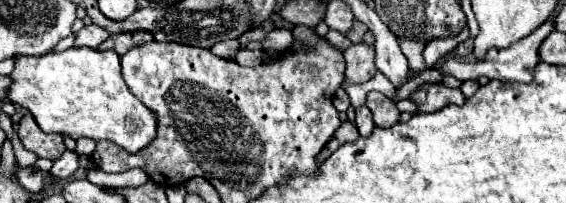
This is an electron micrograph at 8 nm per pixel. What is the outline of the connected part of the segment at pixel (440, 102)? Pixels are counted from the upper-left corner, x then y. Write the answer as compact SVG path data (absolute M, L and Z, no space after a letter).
M424 84L410 96L416 102L418 112L436 112L448 104L462 104L466 98L460 90L446 88L444 84Z

